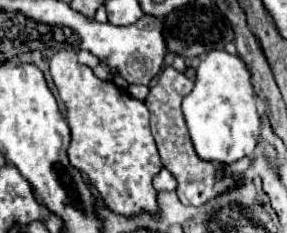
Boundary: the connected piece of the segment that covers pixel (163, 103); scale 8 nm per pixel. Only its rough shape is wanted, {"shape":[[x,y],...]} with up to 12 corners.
{"shape":[[165,68],[145,104],[187,206],[229,190],[227,164],[197,158],[181,112],[193,82]]}

